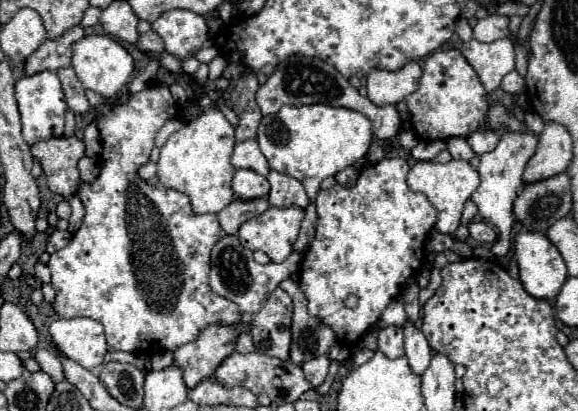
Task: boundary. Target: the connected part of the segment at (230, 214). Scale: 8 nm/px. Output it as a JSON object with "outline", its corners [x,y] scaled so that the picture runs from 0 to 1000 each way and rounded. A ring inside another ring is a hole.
{"outline":[[[407,482],[396,501],[389,501],[375,526],[379,526],[379,550],[386,555],[389,569],[407,574],[413,564],[413,550],[438,530],[441,521],[455,521],[455,511],[465,506],[465,487],[455,482],[438,482],[438,487],[417,487]]]}

